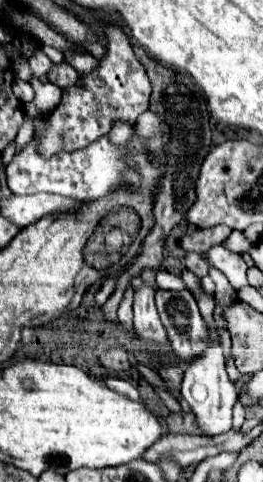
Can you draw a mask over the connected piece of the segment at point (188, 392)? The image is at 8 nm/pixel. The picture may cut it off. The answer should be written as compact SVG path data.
M208 329L208 331L210 331L212 341L210 341L206 353L202 357L194 359L184 371L182 397L194 411L196 423L198 423L202 435L216 437L216 435L232 429L232 407L236 403L236 387L228 379L228 373L224 367L224 357L222 357L222 347L218 343L218 335L214 333L214 329Z

